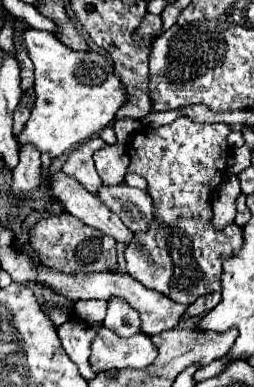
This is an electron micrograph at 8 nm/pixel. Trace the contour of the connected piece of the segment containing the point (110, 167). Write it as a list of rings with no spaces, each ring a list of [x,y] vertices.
[[[112,144],[94,152],[94,163],[102,183],[112,186],[124,182],[130,158],[122,144]]]

